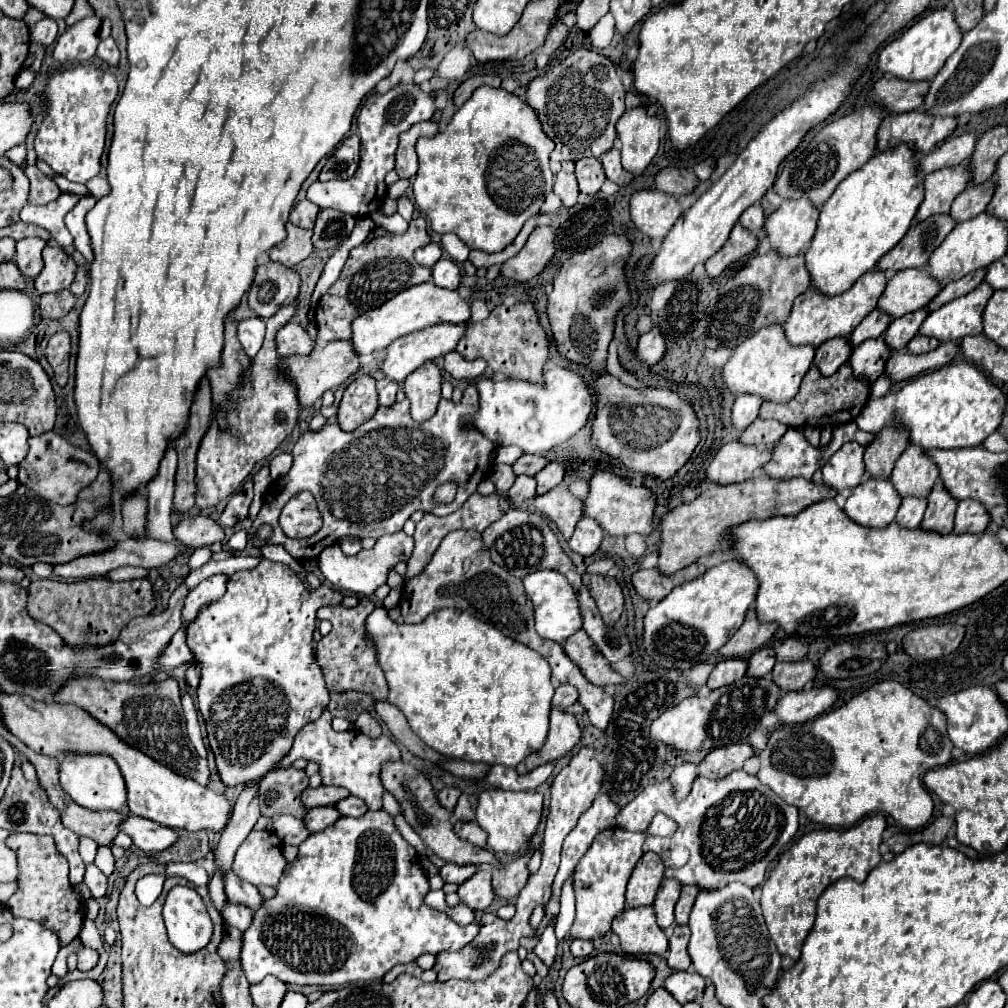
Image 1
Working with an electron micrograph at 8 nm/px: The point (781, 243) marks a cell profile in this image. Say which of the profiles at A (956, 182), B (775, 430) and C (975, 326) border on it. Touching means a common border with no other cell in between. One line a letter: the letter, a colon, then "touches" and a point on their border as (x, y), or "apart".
A: apart
B: apart
C: apart

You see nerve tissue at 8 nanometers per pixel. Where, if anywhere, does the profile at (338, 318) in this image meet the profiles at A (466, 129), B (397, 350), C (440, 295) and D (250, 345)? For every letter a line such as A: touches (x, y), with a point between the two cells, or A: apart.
A: touches (426, 221)
B: apart
C: touches (383, 303)
D: apart

